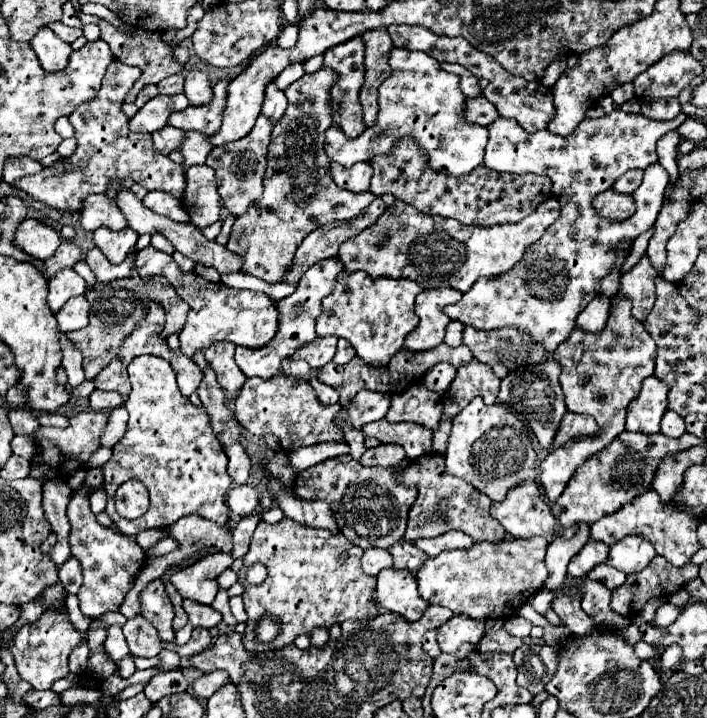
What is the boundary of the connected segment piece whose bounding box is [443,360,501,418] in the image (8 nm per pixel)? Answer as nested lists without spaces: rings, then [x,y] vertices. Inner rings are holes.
[[[473,360],[461,366],[457,370],[457,380],[453,380],[449,392],[443,396],[443,418],[457,416],[475,396],[481,396],[485,404],[493,404],[499,394],[499,382],[489,364]]]

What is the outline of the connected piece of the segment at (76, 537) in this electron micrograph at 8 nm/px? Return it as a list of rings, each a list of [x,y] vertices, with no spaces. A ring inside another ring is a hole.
[[[75,492],[73,502],[69,502],[67,516],[71,522],[71,554],[83,566],[83,586],[77,594],[77,598],[81,600],[81,612],[87,618],[97,618],[105,612],[115,612],[121,606],[125,594],[129,592],[133,576],[145,564],[145,552],[143,548],[139,548],[135,538],[125,536],[115,528],[101,526],[89,508],[89,498],[83,492]]]

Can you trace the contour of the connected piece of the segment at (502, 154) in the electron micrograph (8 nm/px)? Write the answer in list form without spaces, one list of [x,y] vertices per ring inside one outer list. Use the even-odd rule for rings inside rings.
[[[617,108],[617,110],[613,110],[611,114],[605,114],[603,118],[595,118],[595,120],[585,118],[585,120],[575,128],[575,132],[573,132],[571,136],[559,136],[559,134],[553,134],[553,132],[549,132],[549,130],[539,130],[539,132],[529,134],[529,132],[525,132],[525,130],[517,124],[517,120],[513,120],[513,118],[501,118],[501,116],[499,116],[493,124],[489,124],[489,126],[487,126],[487,130],[489,130],[489,142],[487,142],[487,148],[485,148],[485,162],[483,162],[483,164],[485,164],[487,168],[495,170],[495,172],[543,174],[543,176],[549,176],[549,178],[551,178],[551,192],[553,192],[553,198],[557,198],[557,202],[561,204],[561,216],[551,224],[549,230],[545,230],[545,234],[541,236],[541,240],[537,240],[535,244],[531,244],[531,246],[527,248],[525,256],[521,258],[521,262],[519,262],[517,266],[513,266],[509,272],[505,272],[505,274],[501,274],[501,276],[495,276],[495,278],[479,278],[477,284],[473,284],[473,288],[471,288],[469,292],[465,292],[463,298],[461,298],[457,304],[445,306],[445,314],[447,314],[451,320],[459,320],[459,322],[463,322],[465,326],[473,326],[473,328],[477,328],[477,330],[493,330],[493,328],[507,328],[507,326],[521,328],[521,332],[529,332],[539,344],[545,344],[545,348],[549,348],[549,352],[553,352],[553,350],[555,350],[561,342],[565,342],[567,336],[573,332],[575,320],[577,320],[579,312],[599,294],[599,286],[601,286],[599,282],[601,282],[601,278],[603,278],[605,274],[611,272],[611,268],[613,268],[613,264],[615,264],[615,256],[617,256],[615,252],[617,252],[619,242],[621,242],[623,238],[637,238],[637,234],[649,230],[649,228],[655,224],[657,214],[659,214],[659,210],[661,210],[661,206],[663,206],[663,192],[665,192],[665,188],[667,188],[667,184],[669,184],[669,176],[667,176],[665,168],[663,168],[661,164],[655,164],[655,162],[657,162],[657,152],[655,152],[657,140],[659,140],[661,136],[665,136],[667,132],[675,130],[685,118],[687,118],[687,114],[681,112],[675,120],[653,120],[653,118],[645,118],[645,116],[641,116],[641,114],[637,114],[637,116],[625,114],[623,110]],[[633,168],[639,168],[639,170],[645,170],[645,168],[647,168],[647,170],[645,170],[645,176],[643,176],[643,184],[641,184],[641,186],[637,188],[637,192],[635,192],[635,198],[637,198],[637,212],[635,212],[629,220],[625,220],[625,222],[621,222],[621,220],[609,220],[609,218],[599,216],[599,214],[593,210],[593,206],[591,206],[591,202],[593,202],[593,198],[595,198],[595,180],[601,180],[601,192],[603,192],[603,190],[611,188],[611,186],[615,184],[615,180],[617,180],[621,174],[625,174],[627,170],[633,170]]]

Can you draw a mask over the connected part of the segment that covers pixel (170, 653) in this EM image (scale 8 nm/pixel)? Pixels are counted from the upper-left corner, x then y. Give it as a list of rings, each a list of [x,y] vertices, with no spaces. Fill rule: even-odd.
[[[167,648],[159,654],[159,658],[161,658],[159,668],[164,670],[172,670],[178,667],[179,662],[181,662],[181,656],[175,650],[167,650]]]

